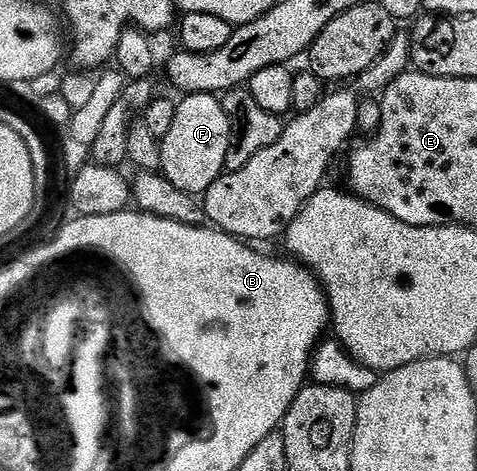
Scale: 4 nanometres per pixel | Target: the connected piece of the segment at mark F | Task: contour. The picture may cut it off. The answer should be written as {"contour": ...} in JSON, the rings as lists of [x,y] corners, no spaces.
{"contour":[[[216,94],[185,95],[178,102],[175,113],[175,125],[161,139],[160,174],[175,185],[198,197],[204,196],[215,180],[225,171],[225,162],[229,152],[229,141],[233,130],[225,112],[224,102]]]}

